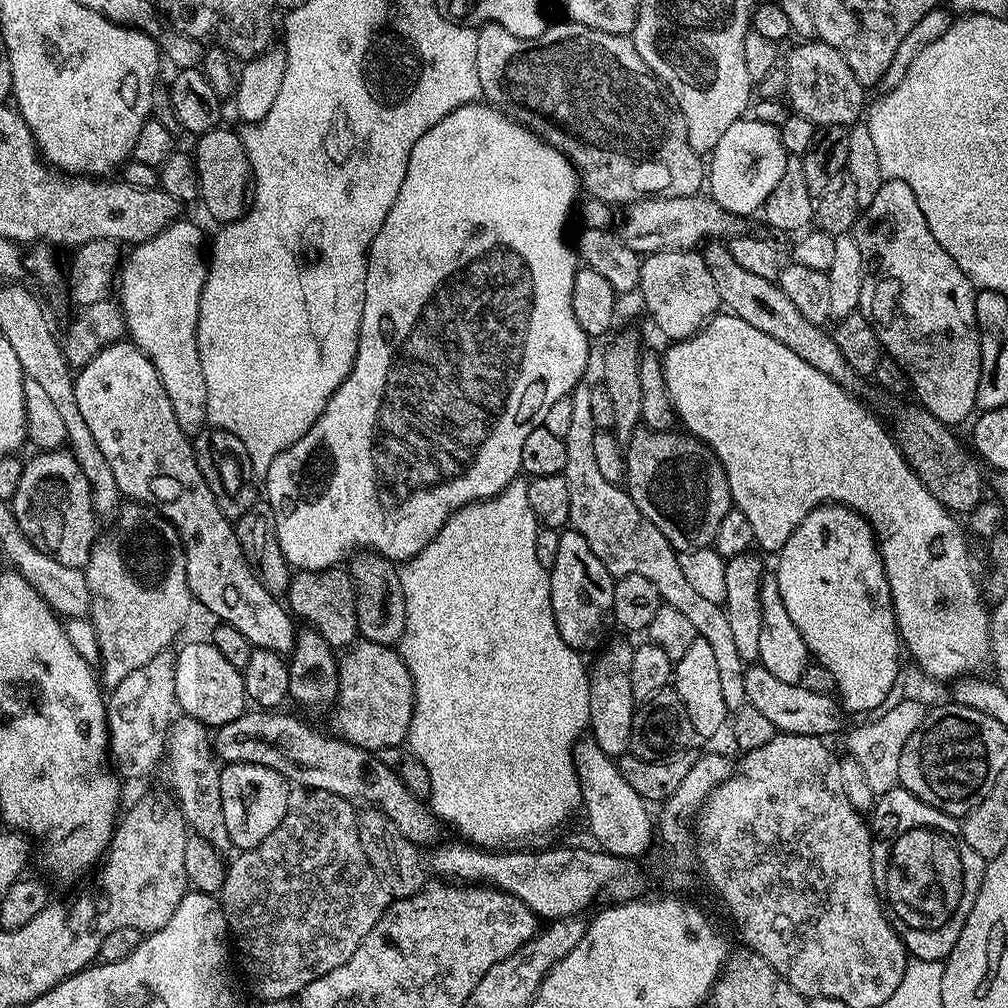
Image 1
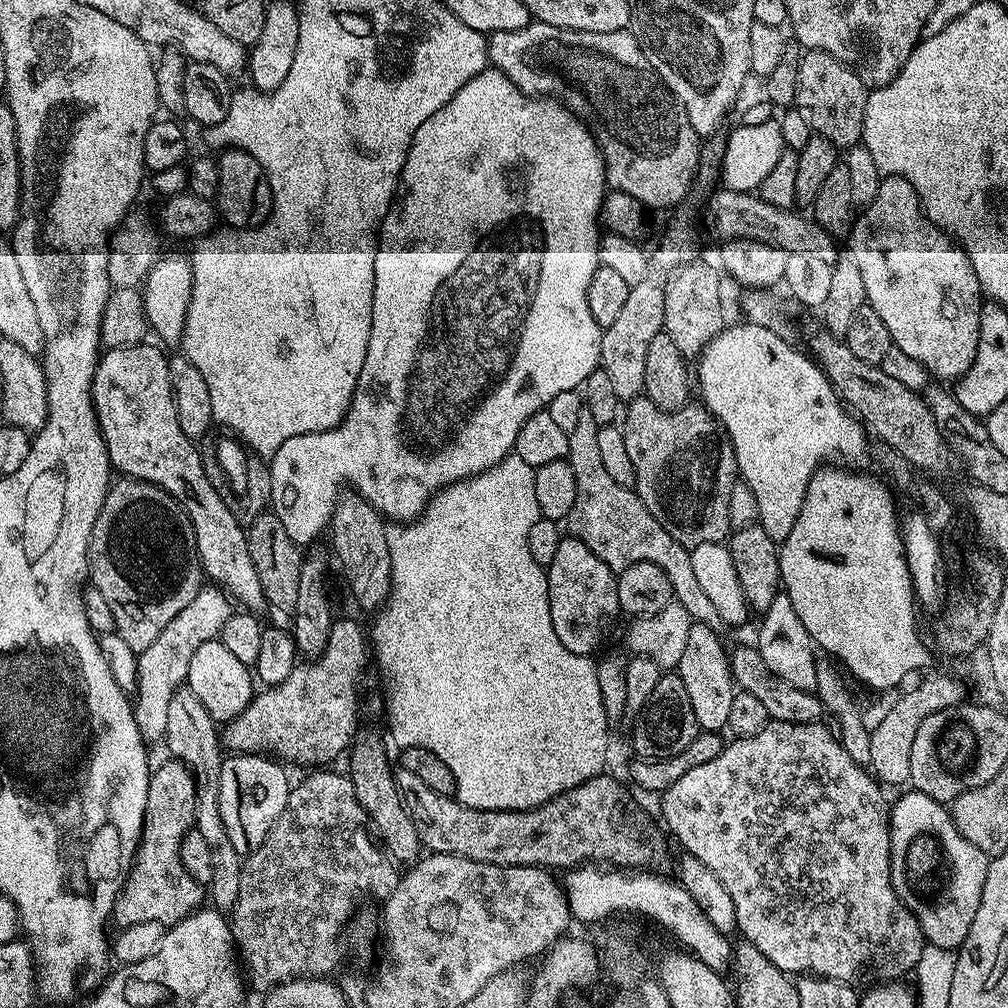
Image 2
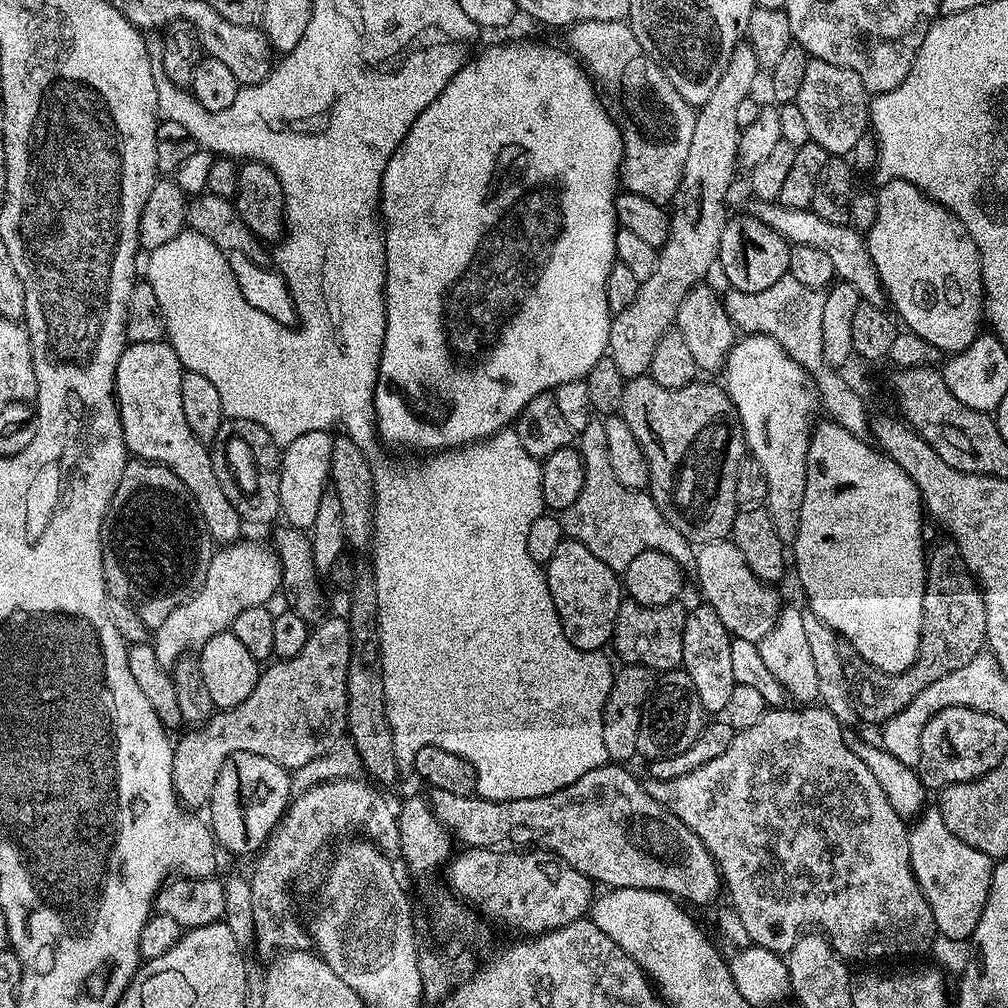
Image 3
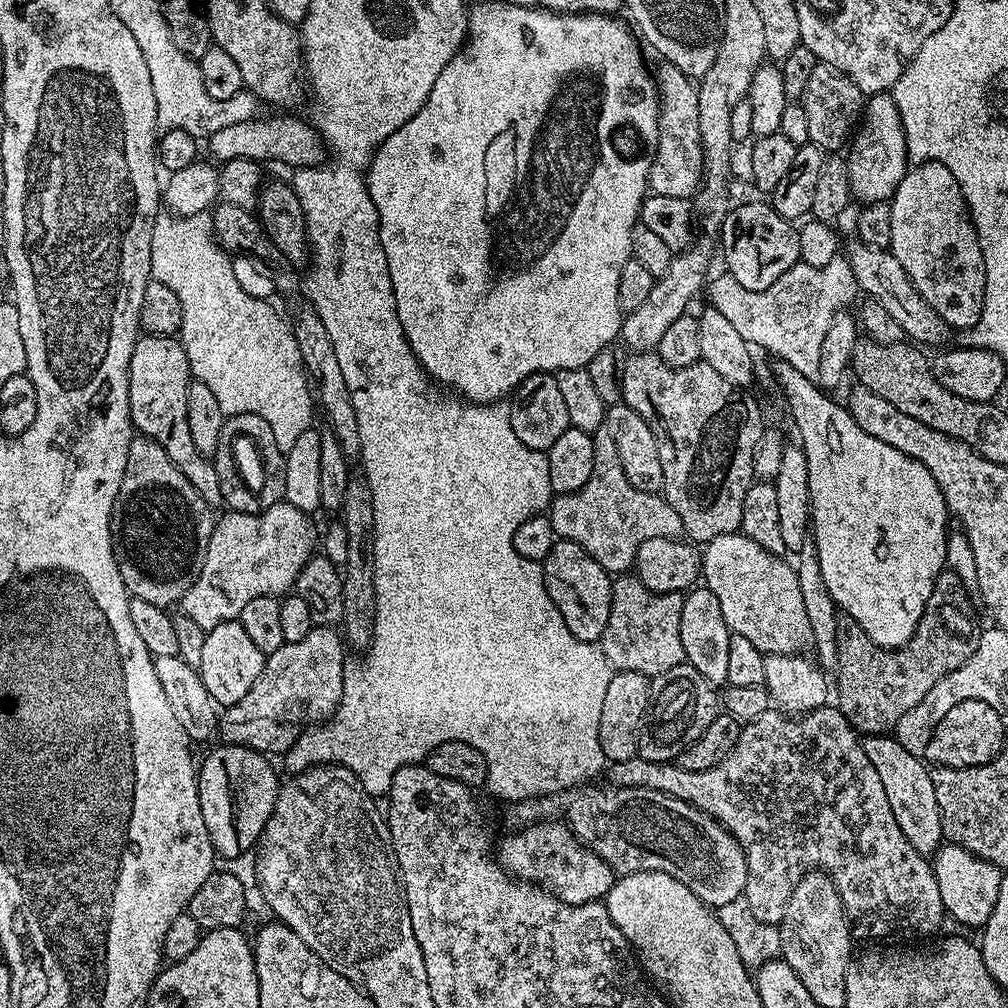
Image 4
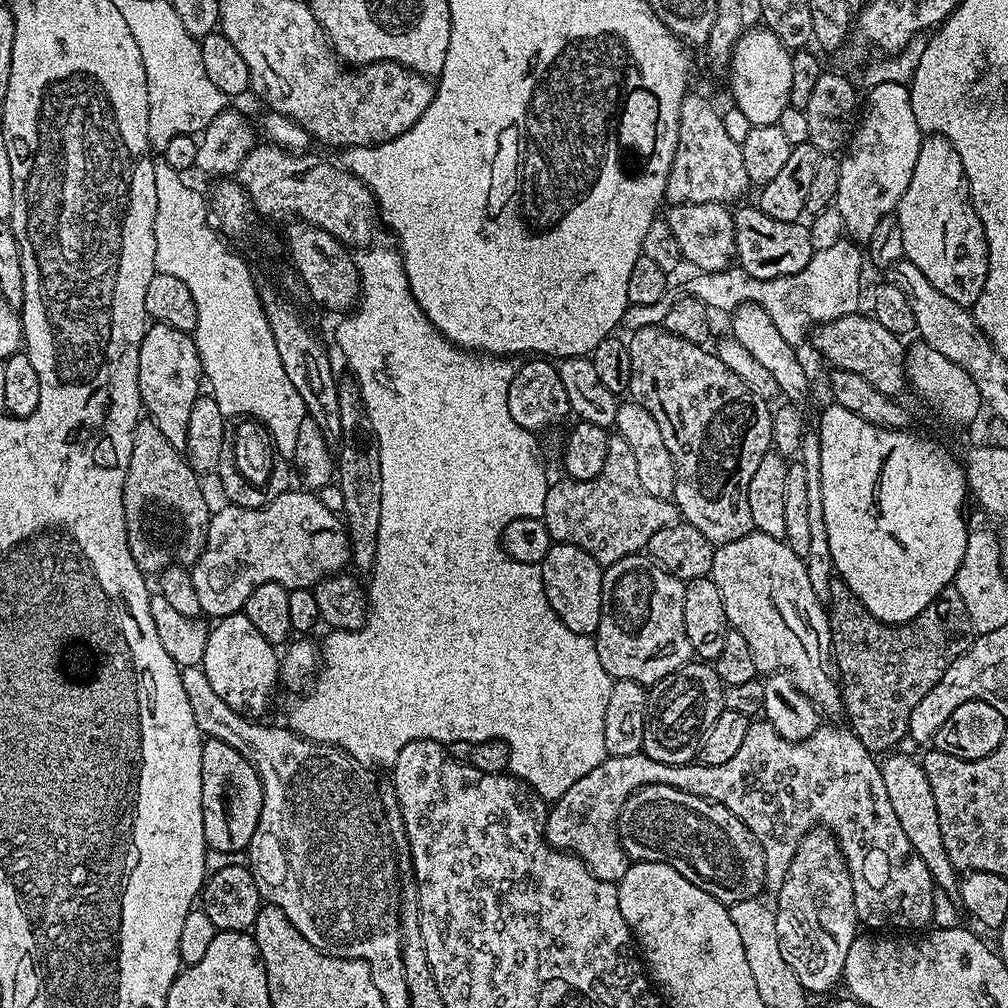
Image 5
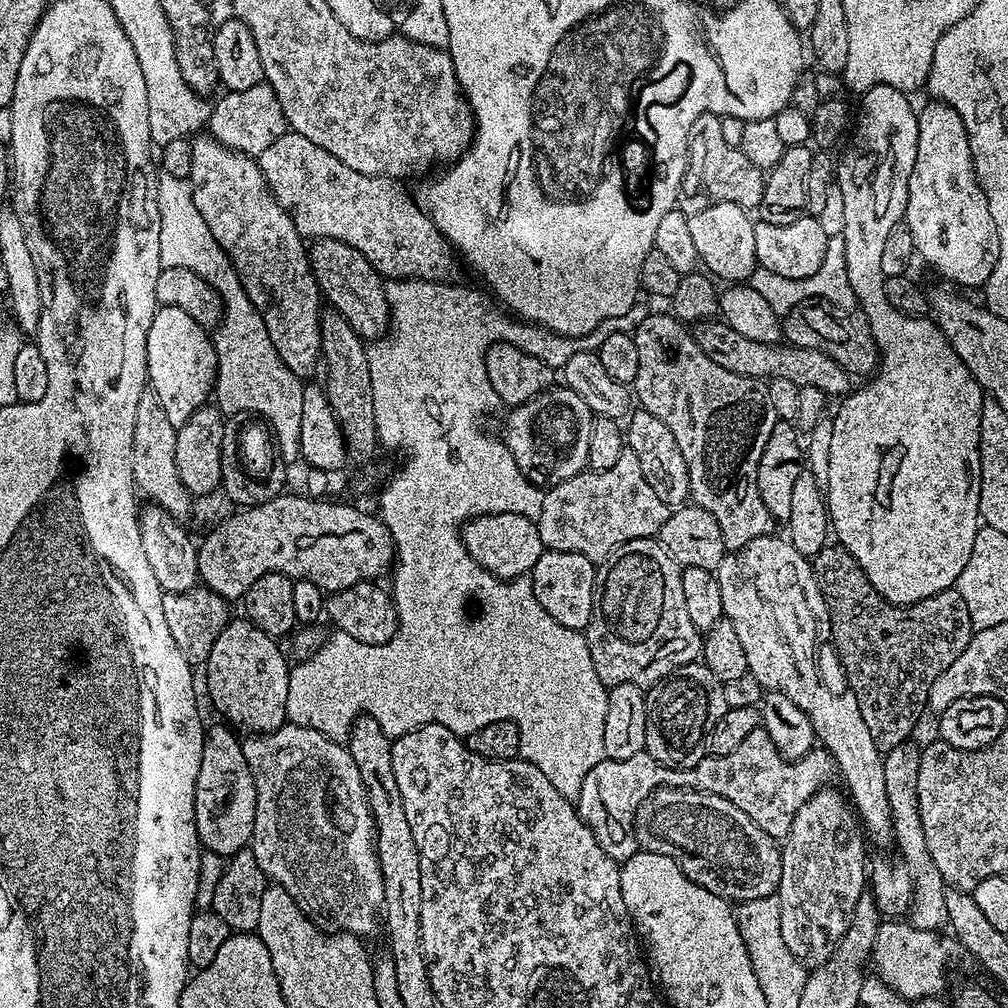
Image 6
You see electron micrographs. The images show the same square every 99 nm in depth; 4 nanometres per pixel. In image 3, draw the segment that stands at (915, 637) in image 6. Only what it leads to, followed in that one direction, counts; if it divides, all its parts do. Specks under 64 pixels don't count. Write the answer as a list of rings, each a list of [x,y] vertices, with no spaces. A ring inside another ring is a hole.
[[[948,538],[945,544],[940,544],[936,549],[929,551],[926,556],[930,567],[927,569],[924,578],[924,609],[922,610],[922,630],[920,631],[920,645],[916,660],[909,668],[898,674],[886,674],[877,668],[860,666],[860,669],[851,673],[852,701],[855,704],[856,715],[861,721],[868,724],[883,726],[890,718],[906,707],[911,700],[926,686],[938,684],[946,674],[954,674],[966,662],[974,662],[978,653],[985,651],[988,635],[986,634],[986,606],[984,605],[984,593],[976,582],[976,577],[968,571],[966,562],[960,553],[960,547],[956,541]]]

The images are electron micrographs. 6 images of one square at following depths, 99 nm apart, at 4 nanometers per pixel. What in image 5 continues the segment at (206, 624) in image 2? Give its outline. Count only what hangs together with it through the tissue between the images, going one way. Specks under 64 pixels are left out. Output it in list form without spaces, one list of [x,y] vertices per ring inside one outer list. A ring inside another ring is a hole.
[[[299,491],[273,495],[264,508],[240,508],[225,503],[224,508],[211,513],[204,549],[190,568],[194,591],[205,617],[219,618],[241,611],[246,598],[262,582],[278,582],[289,590],[312,588],[326,577],[337,575],[343,569],[340,567],[349,563],[348,530],[343,519],[322,506],[315,491]]]

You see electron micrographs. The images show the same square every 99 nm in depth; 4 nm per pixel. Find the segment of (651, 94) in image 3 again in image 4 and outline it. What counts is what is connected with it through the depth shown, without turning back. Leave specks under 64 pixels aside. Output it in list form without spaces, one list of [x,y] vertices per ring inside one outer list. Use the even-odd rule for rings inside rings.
[[[660,60],[654,68],[656,90],[660,98],[660,137],[648,172],[648,186],[655,195],[688,198],[701,187],[704,151],[698,130],[698,94],[693,77],[682,74],[678,66]]]

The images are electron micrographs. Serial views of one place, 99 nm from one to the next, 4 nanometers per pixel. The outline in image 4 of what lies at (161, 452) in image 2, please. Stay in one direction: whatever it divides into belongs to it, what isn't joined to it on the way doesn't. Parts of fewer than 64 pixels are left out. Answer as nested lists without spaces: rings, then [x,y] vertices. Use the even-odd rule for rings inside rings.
[[[141,335],[134,346],[134,354],[130,358],[130,418],[132,427],[139,435],[148,436],[166,454],[170,454],[170,462],[190,478],[190,486],[202,494],[202,498],[213,506],[223,505],[222,490],[218,490],[218,474],[214,470],[211,459],[202,455],[198,446],[194,446],[194,438],[190,438],[190,422],[186,418],[186,394],[194,383],[190,370],[190,362],[186,358],[186,350],[176,336]]]

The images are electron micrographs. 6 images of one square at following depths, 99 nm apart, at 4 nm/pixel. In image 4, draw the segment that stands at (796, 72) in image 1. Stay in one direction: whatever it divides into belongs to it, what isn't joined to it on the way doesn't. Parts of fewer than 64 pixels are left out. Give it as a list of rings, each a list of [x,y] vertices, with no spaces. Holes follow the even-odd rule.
[[[817,62],[806,82],[802,103],[806,110],[806,122],[810,126],[811,143],[823,148],[825,153],[836,154],[849,143],[855,133],[866,107],[866,94],[858,90],[858,86],[854,86],[854,82],[842,74],[842,70]]]

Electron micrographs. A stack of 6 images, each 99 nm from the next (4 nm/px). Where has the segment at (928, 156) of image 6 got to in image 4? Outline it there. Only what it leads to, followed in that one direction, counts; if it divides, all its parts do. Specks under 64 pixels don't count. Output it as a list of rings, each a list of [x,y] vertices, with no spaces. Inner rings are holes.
[[[926,160],[909,167],[902,182],[898,182],[898,190],[890,201],[888,248],[894,254],[894,258],[898,258],[898,262],[902,264],[902,270],[906,270],[914,290],[918,290],[921,298],[947,322],[949,329],[971,330],[976,327],[982,314],[986,286],[984,255],[980,249],[976,228],[972,224],[972,217],[968,215],[968,203],[964,201],[964,195],[954,174],[950,174],[946,166],[942,166],[936,160]]]

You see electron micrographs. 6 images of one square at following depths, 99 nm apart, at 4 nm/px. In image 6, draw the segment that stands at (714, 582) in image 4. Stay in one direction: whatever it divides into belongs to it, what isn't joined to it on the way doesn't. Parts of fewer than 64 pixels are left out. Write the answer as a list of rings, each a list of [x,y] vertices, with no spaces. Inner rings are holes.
[[[776,535],[759,536],[738,551],[728,552],[716,568],[718,586],[722,586],[724,619],[734,626],[742,642],[742,651],[746,654],[748,671],[752,676],[758,678],[758,682],[767,691],[786,694],[786,698],[791,698],[798,710],[802,710],[806,718],[810,718],[810,726],[814,726],[817,741],[822,745],[823,751],[832,755],[835,771],[844,775],[843,787],[867,839],[871,843],[873,840],[880,848],[891,849],[894,844],[894,826],[883,774],[884,756],[878,750],[874,738],[870,738],[870,729],[862,719],[862,710],[858,710],[858,698],[854,698],[848,679],[844,677],[844,668],[836,649],[828,645],[832,638],[828,607],[812,572],[809,557],[798,554],[798,550],[794,550],[792,543],[783,535]]]

